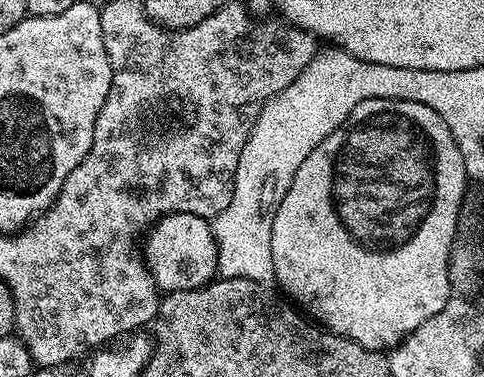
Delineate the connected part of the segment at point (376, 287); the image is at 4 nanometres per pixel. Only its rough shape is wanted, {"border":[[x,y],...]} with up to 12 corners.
{"border":[[367,98],[295,170],[280,291],[396,348],[451,298],[463,154]]}

